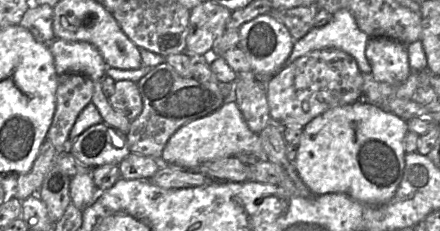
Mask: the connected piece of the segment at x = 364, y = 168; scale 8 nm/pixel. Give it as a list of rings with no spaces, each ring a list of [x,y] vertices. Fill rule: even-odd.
[[[359,100],[332,108],[307,123],[294,164],[314,195],[343,193],[366,204],[380,205],[395,195],[403,178],[404,137],[408,132],[406,120]]]

